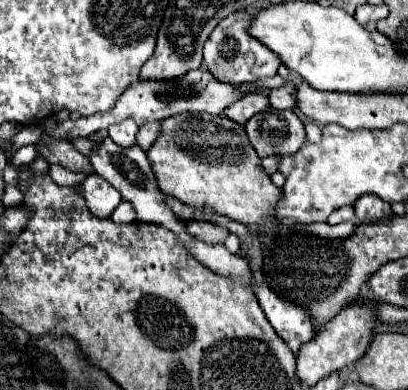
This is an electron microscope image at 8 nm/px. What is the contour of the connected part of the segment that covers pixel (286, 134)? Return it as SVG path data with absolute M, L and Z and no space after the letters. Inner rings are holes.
M270 107L250 117L244 129L258 157L292 155L302 147L306 139L304 123L292 109L280 111Z

